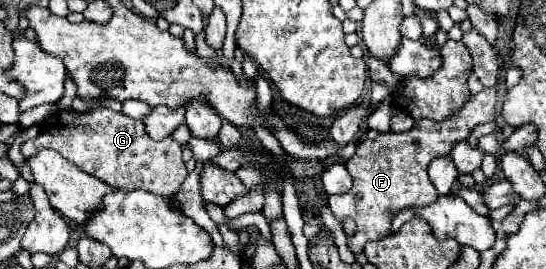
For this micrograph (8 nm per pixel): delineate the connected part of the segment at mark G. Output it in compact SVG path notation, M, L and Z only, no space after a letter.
M107 107L91 109L85 113L59 111L51 115L41 123L41 133L21 145L21 153L23 157L29 157L43 147L59 151L85 173L117 189L145 189L153 195L173 197L187 179L187 169L181 159L181 143L175 139L153 141L145 133L143 121L115 113Z

